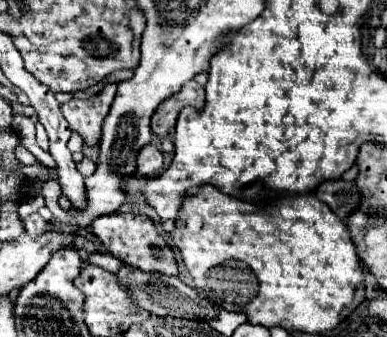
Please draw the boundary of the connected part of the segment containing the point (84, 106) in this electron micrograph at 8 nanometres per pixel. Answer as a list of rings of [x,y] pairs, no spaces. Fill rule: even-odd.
[[[107,84],[99,94],[87,98],[87,100],[73,98],[71,102],[61,106],[65,120],[69,122],[71,130],[77,132],[85,140],[85,146],[89,146],[89,148],[99,146],[101,134],[103,134],[103,130],[101,130],[103,120],[109,114],[115,92],[117,92],[117,84]]]

